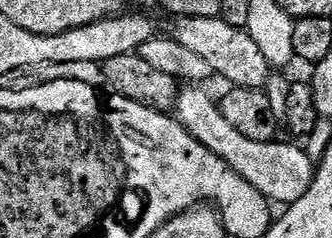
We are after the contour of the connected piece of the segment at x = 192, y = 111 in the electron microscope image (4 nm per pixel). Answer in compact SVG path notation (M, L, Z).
M185 85L177 93L174 117L182 124L182 128L186 128L186 132L190 132L190 136L194 136L194 140L198 140L198 144L210 148L210 152L221 158L234 172L238 172L238 176L242 176L246 184L258 188L258 192L262 192L262 196L268 199L269 203L281 202L281 207L284 208L291 206L293 202L306 196L310 184L316 179L314 158L302 147L295 146L300 144L295 141L246 140L246 136L242 136L242 132L238 132L238 128L233 128L230 120L226 120L217 99L212 99L199 85Z

